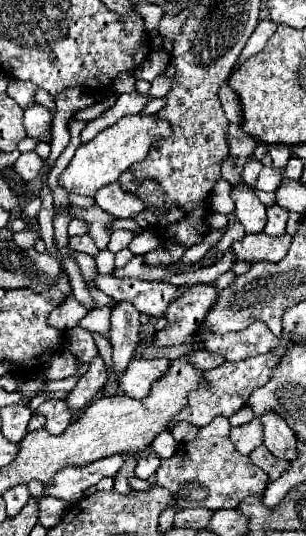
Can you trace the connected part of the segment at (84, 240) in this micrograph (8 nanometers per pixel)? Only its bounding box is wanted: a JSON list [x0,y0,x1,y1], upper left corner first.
[69,234,99,258]

